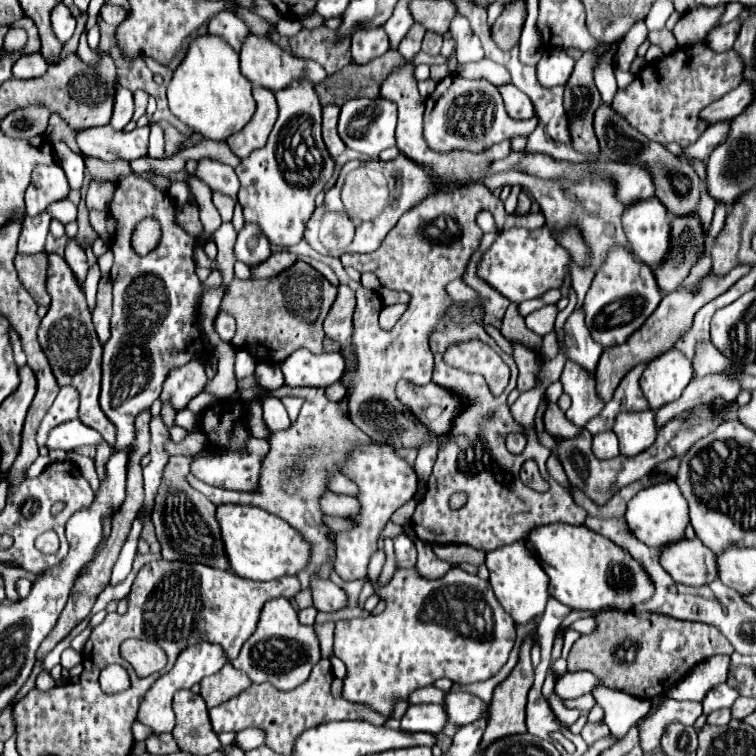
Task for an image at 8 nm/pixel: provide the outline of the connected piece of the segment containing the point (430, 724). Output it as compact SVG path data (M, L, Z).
M416 704L400 718L400 728L406 732L438 734L446 724L446 712L440 704Z

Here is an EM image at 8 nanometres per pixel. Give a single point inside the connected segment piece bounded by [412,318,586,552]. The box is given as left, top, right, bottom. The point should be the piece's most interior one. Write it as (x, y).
(500, 510)

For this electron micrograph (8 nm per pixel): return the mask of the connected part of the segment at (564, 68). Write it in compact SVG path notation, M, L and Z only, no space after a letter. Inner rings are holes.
M548 48L536 66L536 78L542 88L554 88L568 82L574 68L574 60L564 50Z

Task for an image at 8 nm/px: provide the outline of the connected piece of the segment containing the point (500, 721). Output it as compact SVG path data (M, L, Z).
M532 636L524 638L514 670L508 674L508 678L504 682L500 682L494 688L492 702L490 702L488 724L486 724L486 730L484 730L482 744L490 744L494 738L500 738L500 736L510 736L510 734L516 734L516 732L526 732L526 724L524 724L524 716L526 714L524 714L524 708L526 708L528 690L530 690L530 686L534 682L534 670L532 670L532 664L530 664L530 648L532 648L532 644L534 644Z

